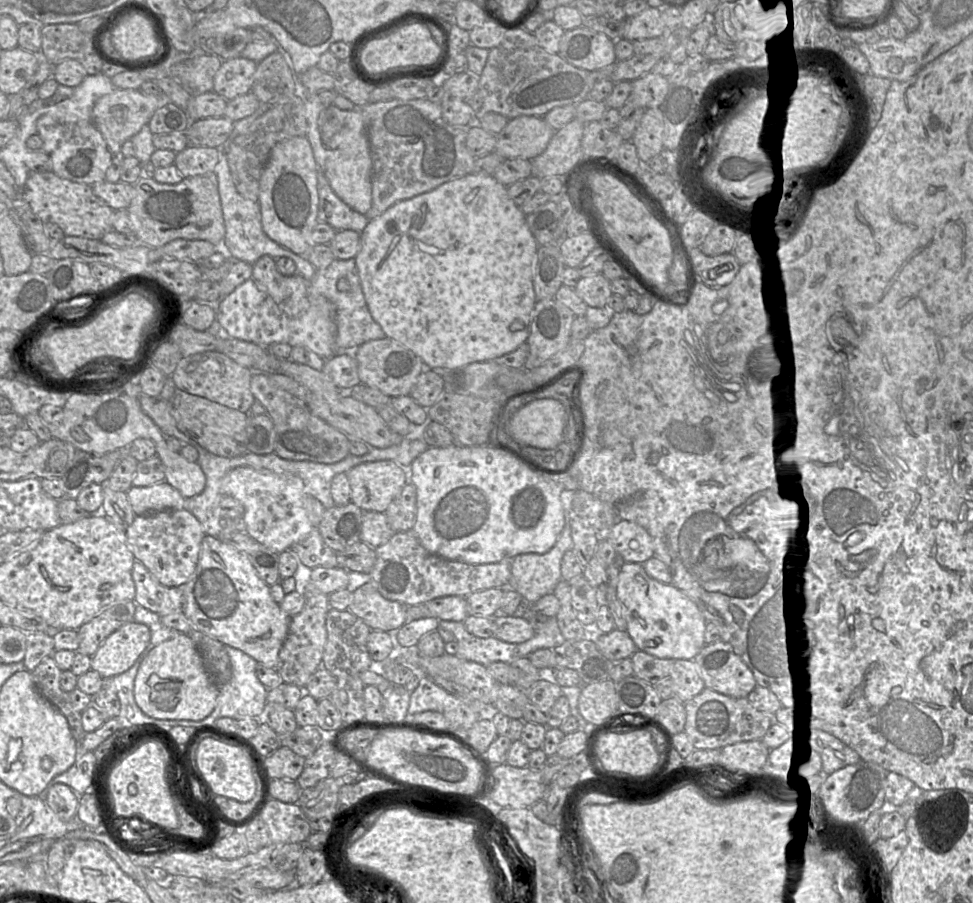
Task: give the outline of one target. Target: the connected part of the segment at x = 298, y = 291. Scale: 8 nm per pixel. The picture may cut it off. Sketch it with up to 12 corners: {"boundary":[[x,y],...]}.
{"boundary":[[272,256],[251,279],[287,315],[309,308],[309,282],[281,274]]}

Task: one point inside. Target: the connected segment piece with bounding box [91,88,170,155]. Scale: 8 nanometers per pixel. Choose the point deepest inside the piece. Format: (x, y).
(121, 114)

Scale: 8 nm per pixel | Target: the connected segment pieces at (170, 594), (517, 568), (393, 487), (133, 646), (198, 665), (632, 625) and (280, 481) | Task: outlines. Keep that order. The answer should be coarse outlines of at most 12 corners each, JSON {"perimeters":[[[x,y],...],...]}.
{"perimeters":[[[139,561],[133,601],[160,616],[182,610],[181,587],[160,584]],[[570,517],[548,552],[510,561],[508,587],[525,603],[553,594],[572,549]],[[392,460],[361,463],[346,474],[350,501],[384,513],[409,482]],[[131,621],[112,632],[91,656],[103,679],[127,671],[151,637]],[[190,634],[142,660],[148,716],[203,720],[218,688]],[[622,563],[616,595],[638,650],[693,660],[706,620],[672,583]],[[236,467],[220,493],[244,506],[245,532],[277,553],[319,526],[294,477]]]}

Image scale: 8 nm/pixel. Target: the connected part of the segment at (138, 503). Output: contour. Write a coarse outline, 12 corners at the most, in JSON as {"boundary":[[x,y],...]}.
{"boundary":[[166,482],[132,486],[137,515],[182,510],[186,498]]}

